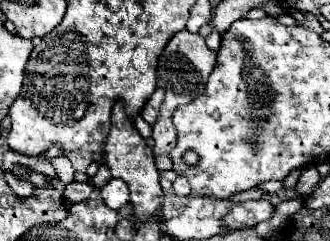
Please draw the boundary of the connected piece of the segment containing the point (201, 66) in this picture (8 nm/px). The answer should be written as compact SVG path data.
M179 31L173 35L173 39L167 43L161 59L159 59L159 67L157 67L157 85L165 89L165 101L161 105L157 123L153 125L153 139L155 139L155 153L167 153L177 145L177 131L171 123L173 111L179 105L187 105L191 103L195 97L199 97L205 89L207 77L215 67L215 57L217 53L211 51L205 45L205 39L199 37L199 33L189 33L189 31Z

